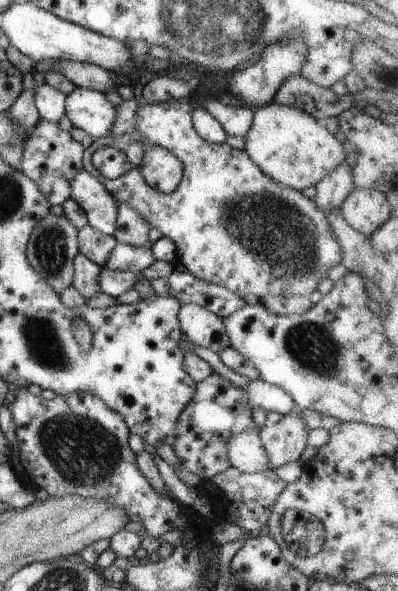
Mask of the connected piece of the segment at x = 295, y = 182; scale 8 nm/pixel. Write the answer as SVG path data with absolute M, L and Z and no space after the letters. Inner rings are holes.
M276 100L254 110L252 125L244 141L244 151L263 174L299 191L316 185L329 171L346 162L347 158L342 137L333 136L324 123L317 122L307 112L279 104Z

